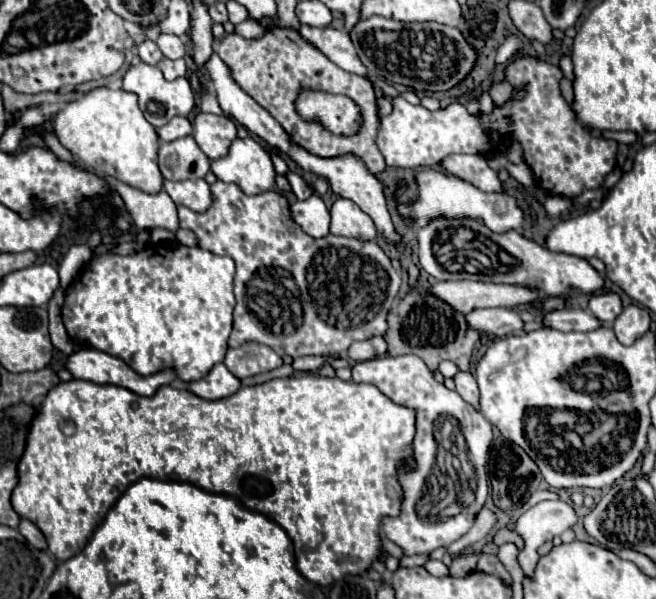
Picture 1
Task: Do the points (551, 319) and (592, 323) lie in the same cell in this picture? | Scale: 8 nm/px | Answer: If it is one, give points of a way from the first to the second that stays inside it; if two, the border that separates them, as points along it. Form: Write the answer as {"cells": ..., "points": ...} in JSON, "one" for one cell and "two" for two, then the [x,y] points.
{"cells":"one","points":[[557,317]]}

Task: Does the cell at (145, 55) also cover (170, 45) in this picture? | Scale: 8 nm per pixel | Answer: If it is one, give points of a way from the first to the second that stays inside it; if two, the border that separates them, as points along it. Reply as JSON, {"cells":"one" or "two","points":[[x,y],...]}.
{"cells":"two","points":[[153,37],[156,41],[156,44],[158,44],[158,46],[160,47],[162,54],[165,57]]}

